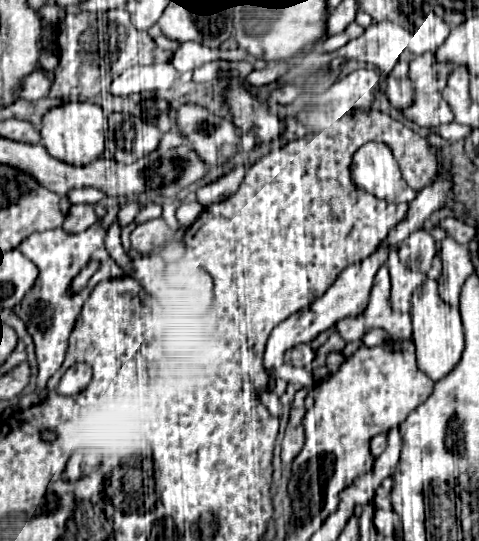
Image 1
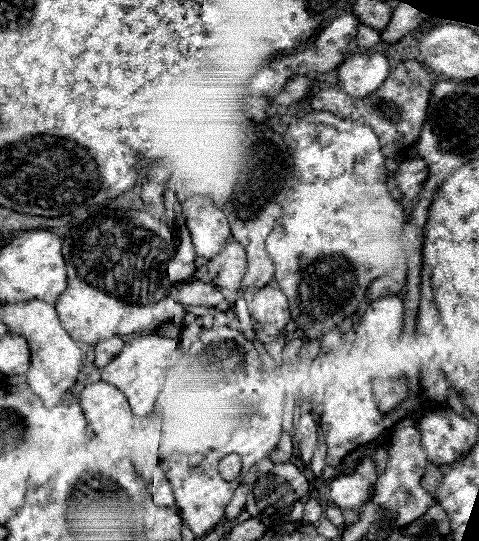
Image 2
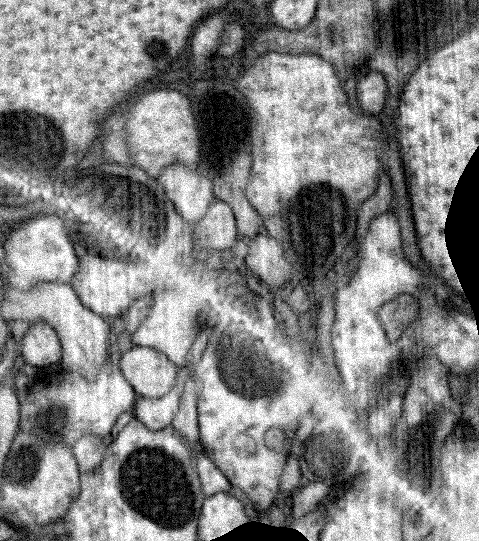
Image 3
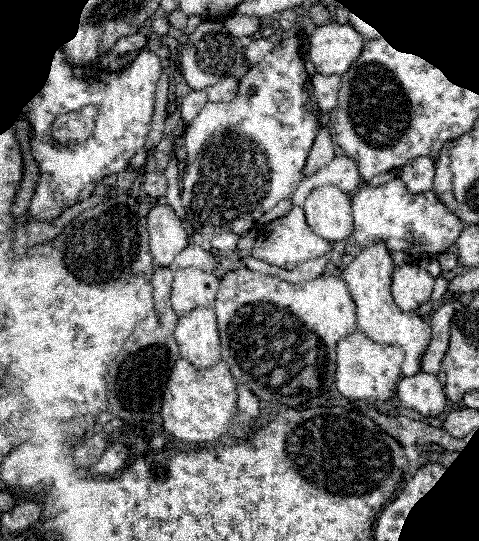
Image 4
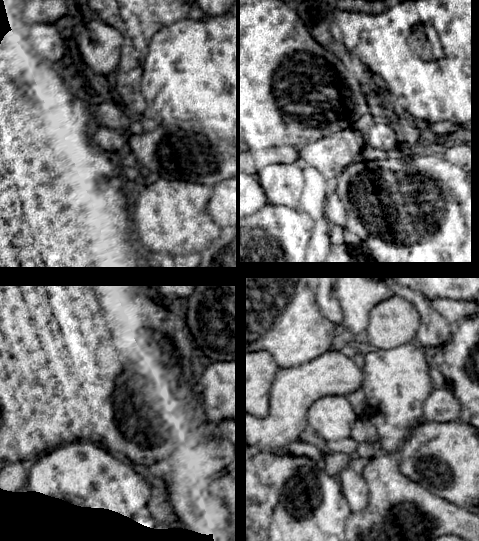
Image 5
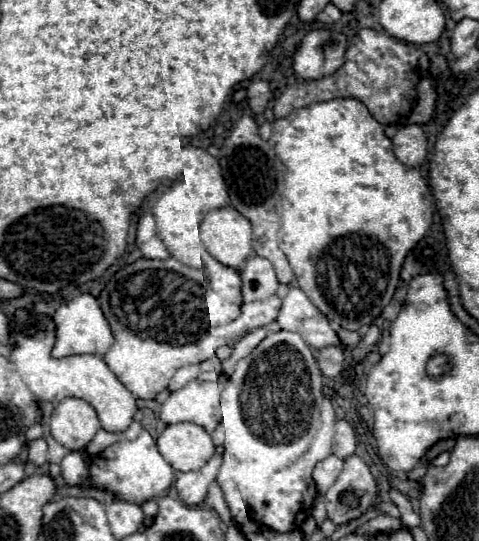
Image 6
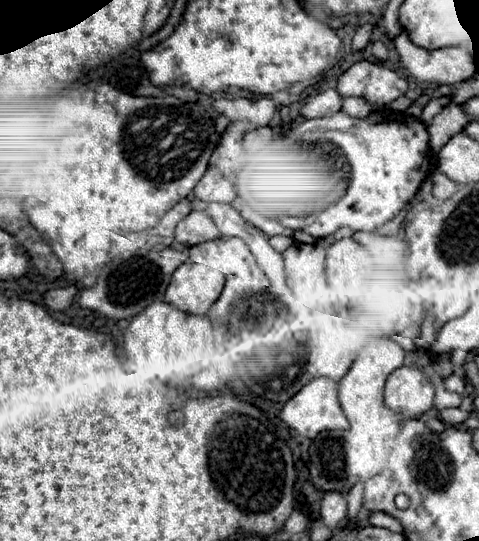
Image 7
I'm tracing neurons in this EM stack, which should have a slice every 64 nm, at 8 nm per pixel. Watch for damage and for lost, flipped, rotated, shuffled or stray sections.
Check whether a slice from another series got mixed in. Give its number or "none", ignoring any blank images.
1

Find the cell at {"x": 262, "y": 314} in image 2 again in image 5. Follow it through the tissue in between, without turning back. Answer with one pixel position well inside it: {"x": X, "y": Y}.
{"x": 331, "y": 154}

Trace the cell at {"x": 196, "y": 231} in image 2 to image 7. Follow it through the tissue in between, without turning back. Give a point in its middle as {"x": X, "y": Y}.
{"x": 195, "y": 287}

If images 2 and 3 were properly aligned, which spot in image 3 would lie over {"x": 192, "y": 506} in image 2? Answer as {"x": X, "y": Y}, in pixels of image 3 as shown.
{"x": 249, "y": 485}

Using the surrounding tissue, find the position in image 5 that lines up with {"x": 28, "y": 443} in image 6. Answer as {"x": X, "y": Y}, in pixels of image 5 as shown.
{"x": 333, "y": 466}

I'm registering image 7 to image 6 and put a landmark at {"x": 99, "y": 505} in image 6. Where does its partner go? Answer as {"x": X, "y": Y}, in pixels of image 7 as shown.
{"x": 447, "y": 332}

